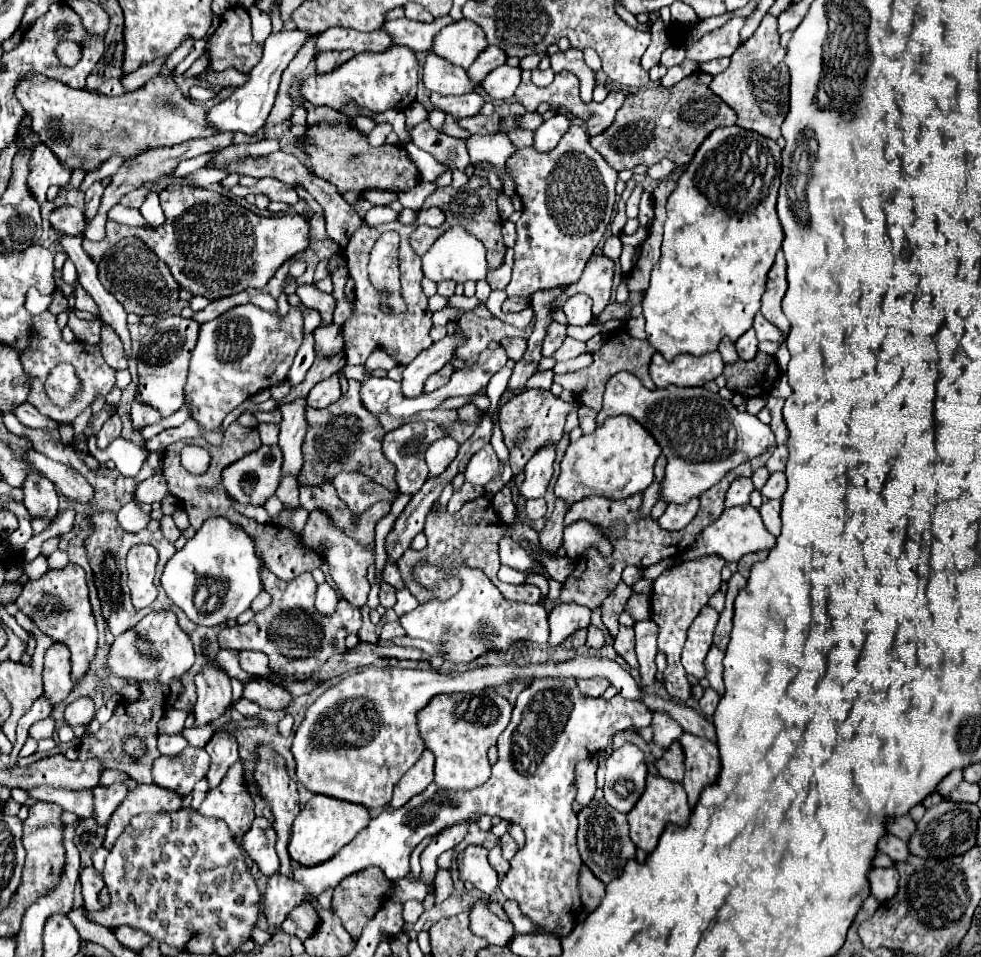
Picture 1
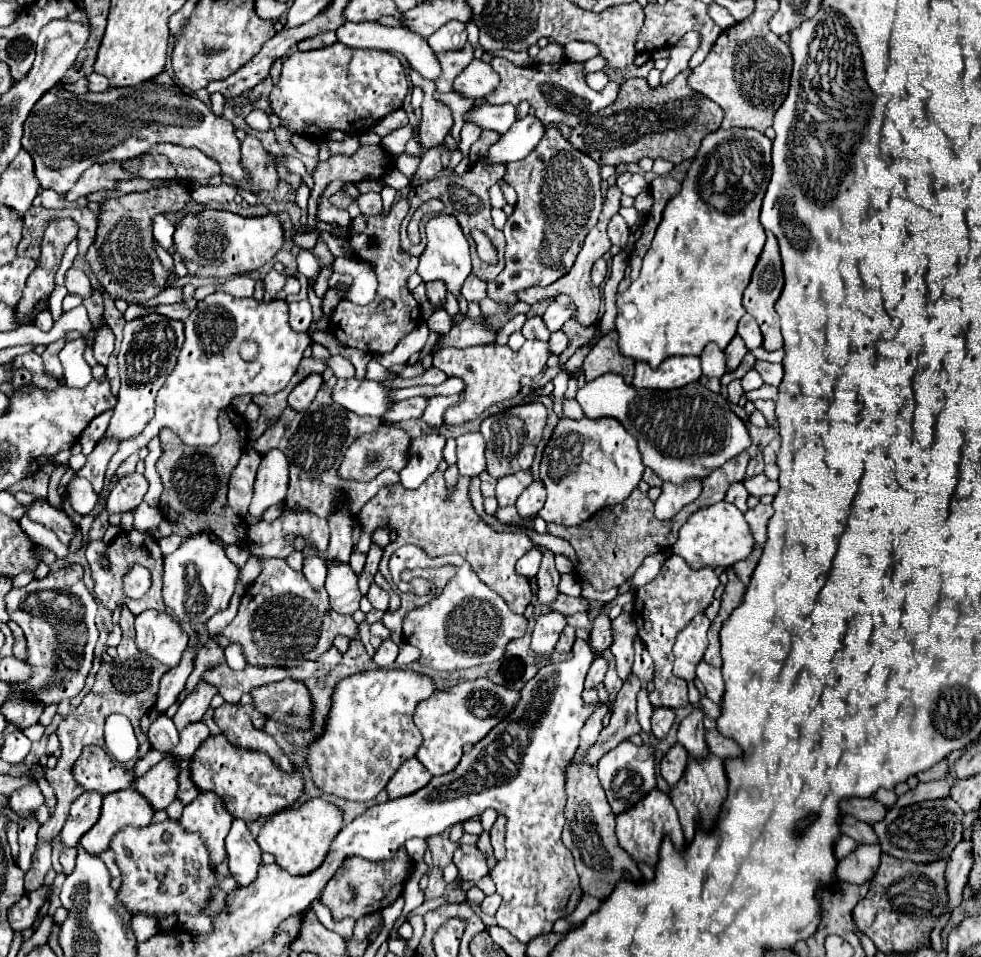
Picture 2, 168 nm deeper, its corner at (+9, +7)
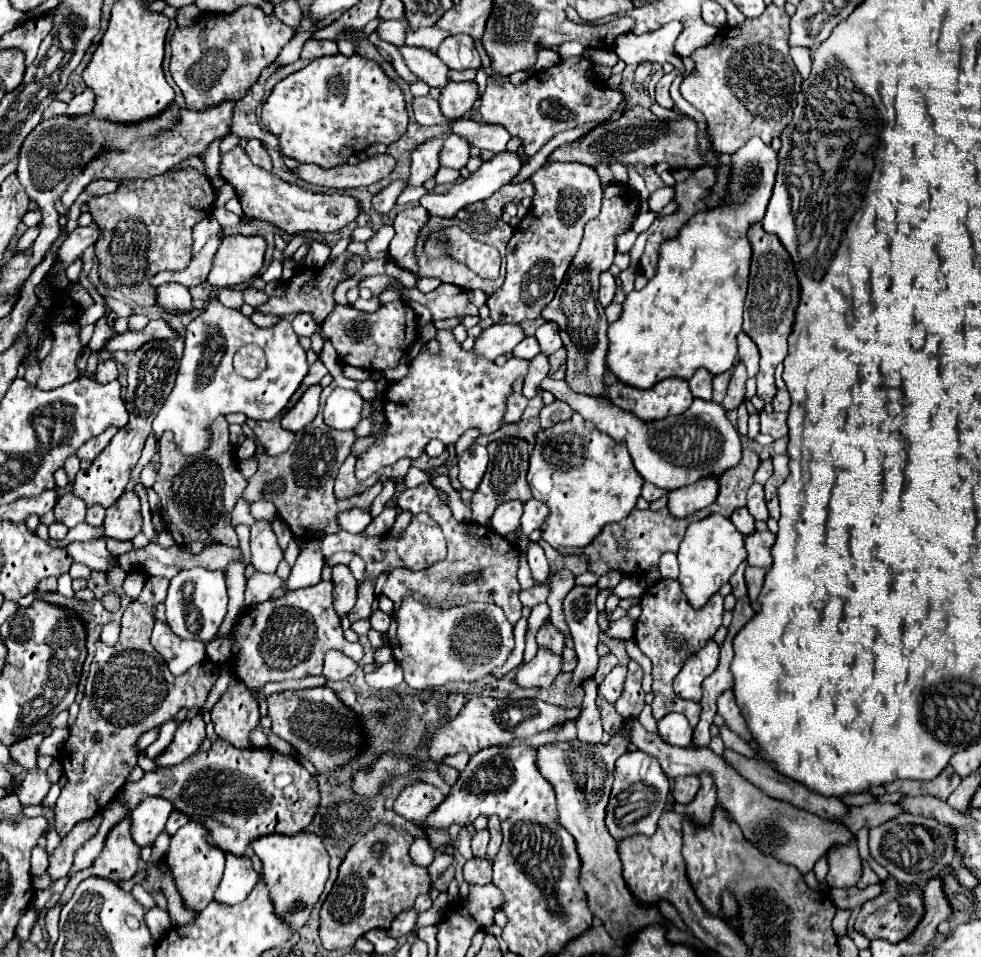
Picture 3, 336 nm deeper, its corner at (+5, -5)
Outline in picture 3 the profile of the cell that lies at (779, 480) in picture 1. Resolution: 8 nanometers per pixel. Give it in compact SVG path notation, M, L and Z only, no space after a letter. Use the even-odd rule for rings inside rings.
M752 484L748 488L748 504L746 504L746 508L756 520L768 520L768 508L766 508L764 490L762 490L760 484Z

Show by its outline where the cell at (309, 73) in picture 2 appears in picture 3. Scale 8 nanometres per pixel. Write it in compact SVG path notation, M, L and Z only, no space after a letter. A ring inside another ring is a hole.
M324 56L306 68L280 80L266 98L260 122L278 136L280 152L300 164L316 164L324 170L342 166L352 154L370 144L394 144L408 126L408 112L398 84L384 70L362 56Z

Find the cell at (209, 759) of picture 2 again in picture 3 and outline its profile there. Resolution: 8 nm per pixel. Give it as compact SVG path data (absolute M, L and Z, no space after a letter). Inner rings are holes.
M216 740L208 752L198 752L172 768L158 768L156 772L144 774L142 780L126 784L126 792L120 792L116 800L136 808L144 798L158 796L172 802L174 810L186 814L190 820L200 822L208 830L208 844L220 848L226 854L242 856L248 844L266 834L294 836L302 832L314 818L320 802L318 782L310 772L298 764L292 756L280 754L272 748L236 748L226 740Z

